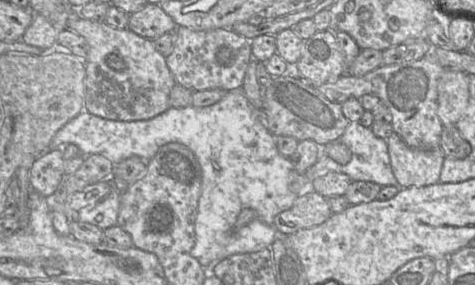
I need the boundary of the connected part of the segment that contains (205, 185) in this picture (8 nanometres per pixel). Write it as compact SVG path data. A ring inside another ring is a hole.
M239 88L227 91L224 97L213 105L169 107L166 111L148 120L115 121L83 110L55 133L48 149L71 143L75 144L83 155L100 154L117 164L131 156L138 156L148 162L161 146L170 142L178 142L188 147L200 164L202 175L201 194L194 225L195 243L190 255L203 268L210 269L215 263L232 255L253 253L270 247L277 236L277 230L273 226L275 216L290 209L295 200L311 188L311 183L319 176L337 172L347 175L352 181L373 182L381 187L399 186L391 169L387 140L376 137L370 128L363 127L359 122L349 122L339 140L351 151L349 163L341 165L327 155L321 154L313 166L304 174L299 174L289 158L278 152L276 137L267 129L262 114L257 113L250 106L242 88ZM246 208L255 210L257 218L234 232L236 218Z

